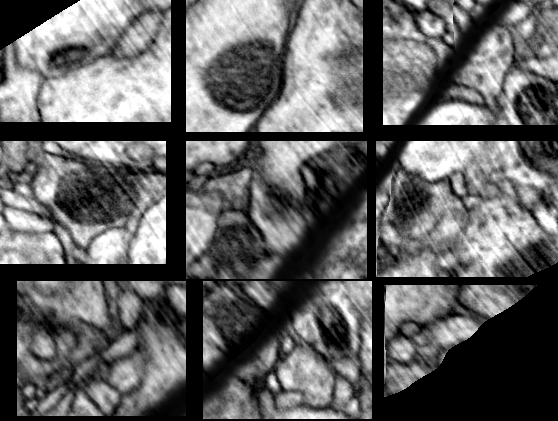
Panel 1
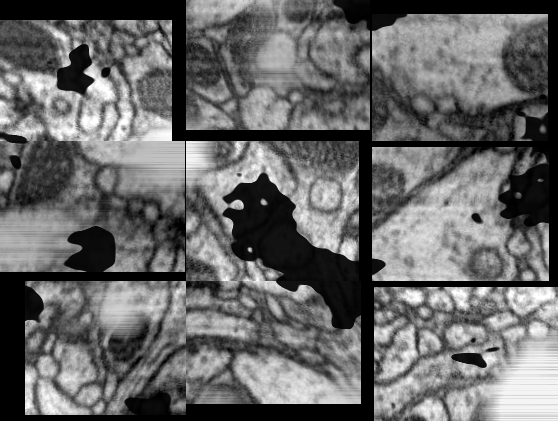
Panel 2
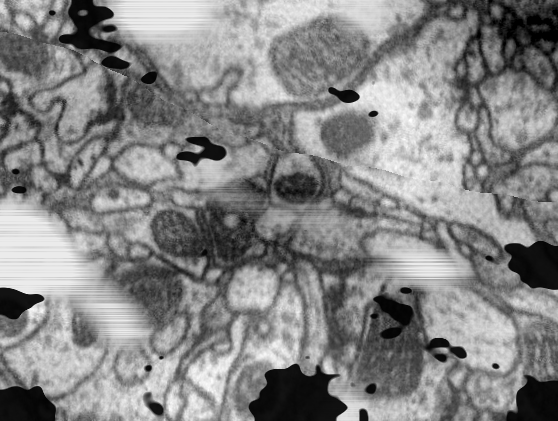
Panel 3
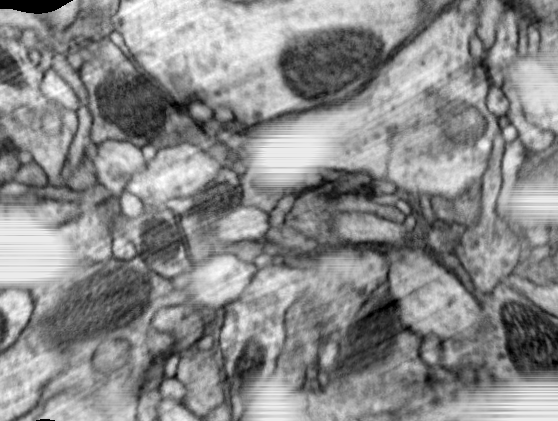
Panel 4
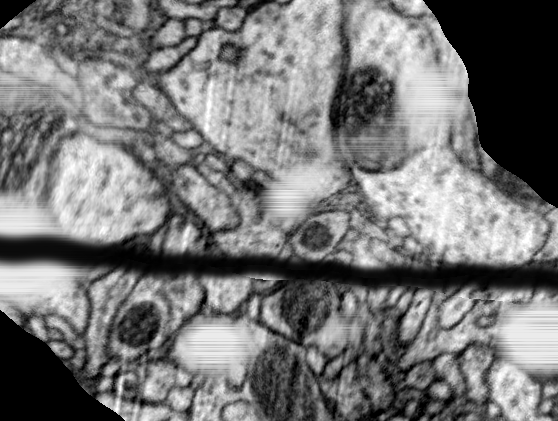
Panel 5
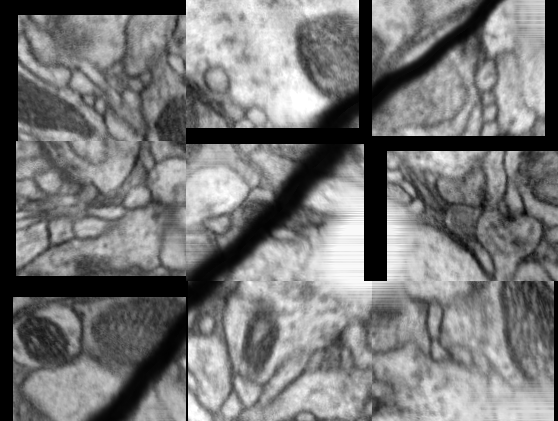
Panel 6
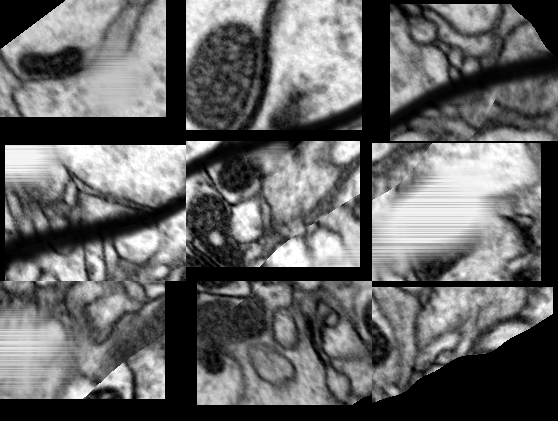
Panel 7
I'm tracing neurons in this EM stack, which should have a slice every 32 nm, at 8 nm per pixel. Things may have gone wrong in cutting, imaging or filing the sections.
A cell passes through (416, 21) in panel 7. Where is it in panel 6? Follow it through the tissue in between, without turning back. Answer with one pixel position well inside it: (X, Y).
(486, 79)

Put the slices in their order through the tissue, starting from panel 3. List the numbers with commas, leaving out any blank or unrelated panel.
3, 7, 5, 2, 4, 1, 6

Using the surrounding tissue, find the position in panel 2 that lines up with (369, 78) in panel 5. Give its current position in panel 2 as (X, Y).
(394, 179)

